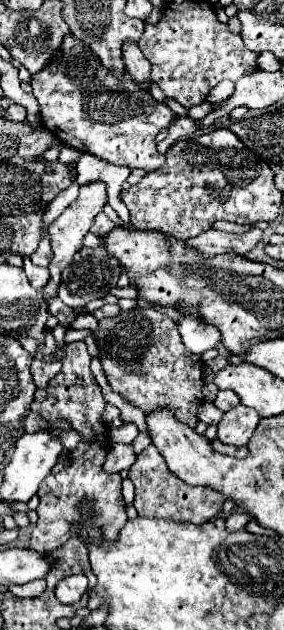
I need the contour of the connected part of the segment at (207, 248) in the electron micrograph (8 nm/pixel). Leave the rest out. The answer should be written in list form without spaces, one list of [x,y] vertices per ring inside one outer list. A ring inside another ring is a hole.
[[[215,228],[203,232],[201,236],[197,238],[191,238],[191,240],[185,240],[187,248],[193,248],[197,250],[201,256],[219,256],[219,254],[239,254],[239,256],[245,256],[245,252],[249,252],[261,238],[261,230],[249,230],[245,232],[243,236],[237,236],[237,234],[227,234],[227,232],[219,232]]]

